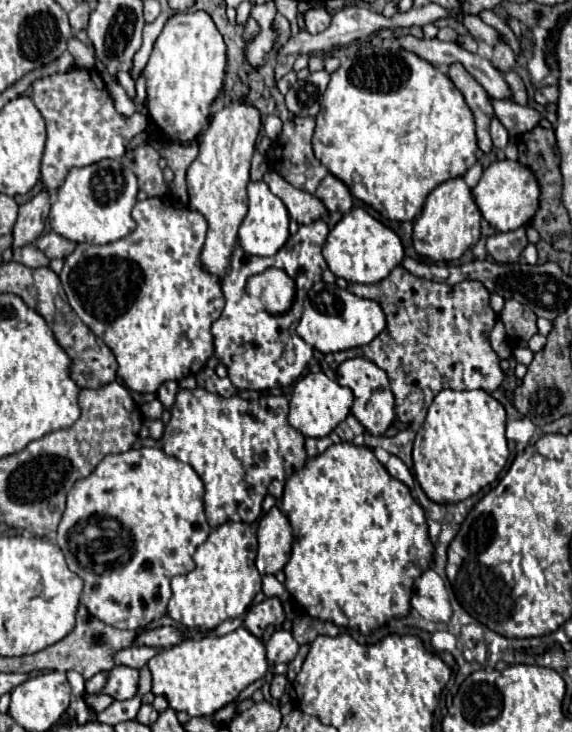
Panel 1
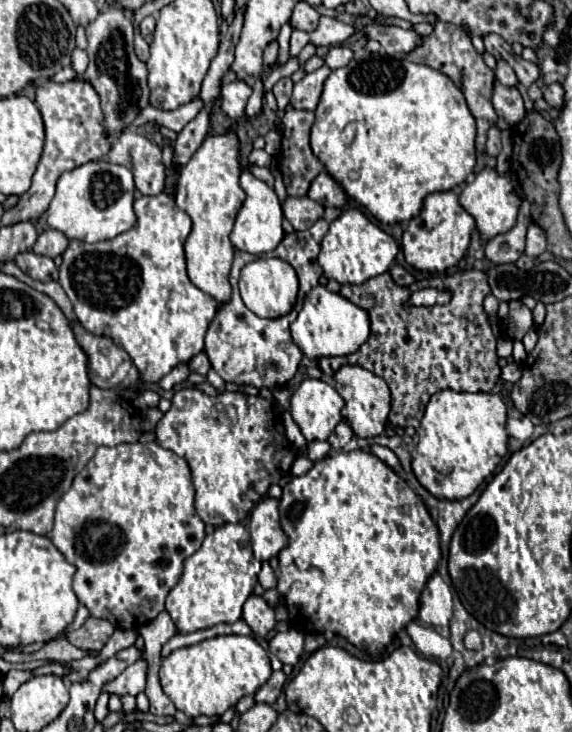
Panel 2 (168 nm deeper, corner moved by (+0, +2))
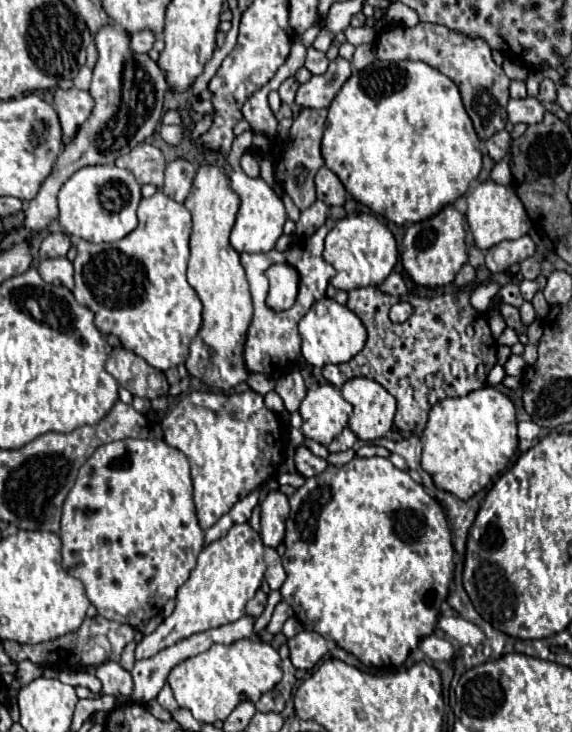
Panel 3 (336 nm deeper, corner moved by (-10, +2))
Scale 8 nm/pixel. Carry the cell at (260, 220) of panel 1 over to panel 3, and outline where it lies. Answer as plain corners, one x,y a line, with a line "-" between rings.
253,131
243,133
241,137
235,139
233,149
227,157
227,163
231,167
229,173
229,187
239,195
239,211
237,211
237,219
235,219
235,227
231,231
231,247
237,253
263,253
263,251
271,251
275,247
275,241
281,237
283,233
283,223
287,221
285,215
285,207
283,201
277,197
277,193
259,177
259,179
251,179
243,173
241,165
239,165
239,155
237,151
245,151
243,147
249,147
253,139

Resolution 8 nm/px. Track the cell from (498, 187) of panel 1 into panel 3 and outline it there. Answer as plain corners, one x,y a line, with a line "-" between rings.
485,181
467,193
467,223
477,249
491,249
505,239
519,239
531,229
531,221
523,209
523,203
515,197
515,191
493,181

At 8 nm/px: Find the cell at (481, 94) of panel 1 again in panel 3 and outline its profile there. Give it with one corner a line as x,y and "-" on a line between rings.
417,23
415,27
391,25
377,39
377,59
381,61
423,61
433,69
447,75
461,93
467,115
473,121
477,137
487,141
497,131
505,129
507,123
507,103
509,103
509,77
495,65
491,49
485,41
463,37
461,33
451,33
451,29
435,23

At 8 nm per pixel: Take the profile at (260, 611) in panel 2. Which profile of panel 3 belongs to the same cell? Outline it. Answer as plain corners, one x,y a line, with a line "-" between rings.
261,591
257,593
257,597
253,597
249,603
247,603
247,615
253,615
253,617
259,617
265,609
265,599
261,599

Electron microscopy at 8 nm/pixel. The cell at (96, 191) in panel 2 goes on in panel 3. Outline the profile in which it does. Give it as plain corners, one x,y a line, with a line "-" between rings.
93,165
75,171
59,191
59,223
73,239
111,243
123,239
137,227
137,205
141,187
133,173
115,165

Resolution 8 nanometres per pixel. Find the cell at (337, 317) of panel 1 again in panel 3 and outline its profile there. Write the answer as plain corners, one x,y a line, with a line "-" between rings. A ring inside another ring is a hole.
323,297
321,301
317,301
311,311
299,321
299,333
301,333
301,349
303,349
303,357
309,365
315,367
323,367
327,363
347,363
349,359
353,359
365,345
367,339
367,331
363,329
363,323
359,321
359,317
355,317
355,313
351,313
345,305
339,305
335,299
327,299
-
317,307
323,307
325,311
317,311

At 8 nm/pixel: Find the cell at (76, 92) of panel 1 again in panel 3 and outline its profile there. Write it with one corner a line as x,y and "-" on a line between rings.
73,87
69,91
59,89
55,93
53,107
61,119
65,143
75,135
75,129
79,129
79,125
87,119
87,113
91,113
91,105
93,105
93,101
91,101
89,91
81,91
81,89

